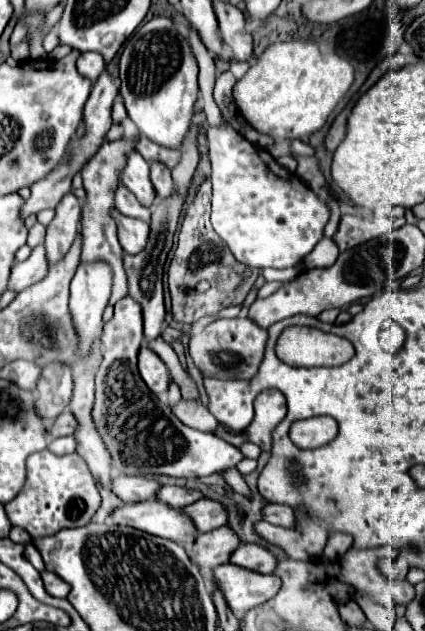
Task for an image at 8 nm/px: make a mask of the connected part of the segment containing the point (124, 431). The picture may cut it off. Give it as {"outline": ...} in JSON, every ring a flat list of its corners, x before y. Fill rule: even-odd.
{"outline":[[127,295,119,303,115,303,115,315,103,329,103,361,95,377,95,407,93,417,97,429,113,455,115,467,123,473,131,475,171,475,171,477,205,477,211,473,221,473,231,467,237,467,245,455,235,445,219,439,215,433,203,433,183,425,169,405,161,405,161,401,147,389,139,371,137,371,137,355,143,343,143,317,139,303]]}

